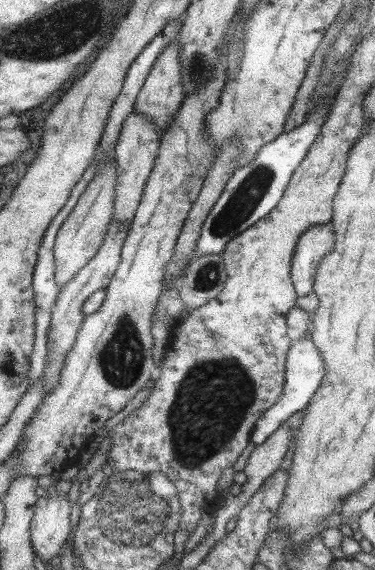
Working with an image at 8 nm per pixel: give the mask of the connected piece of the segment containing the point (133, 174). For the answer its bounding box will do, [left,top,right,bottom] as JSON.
[112,111,160,221]

